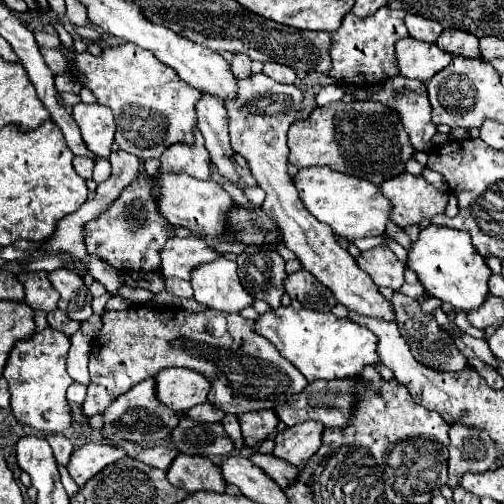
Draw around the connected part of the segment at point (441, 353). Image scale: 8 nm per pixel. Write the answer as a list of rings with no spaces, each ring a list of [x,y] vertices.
[[[400,292],[394,294],[392,298],[392,306],[396,310],[396,322],[398,322],[398,330],[402,332],[402,336],[406,338],[406,342],[410,344],[410,350],[414,354],[414,358],[418,362],[422,362],[424,366],[428,368],[434,368],[434,370],[440,370],[440,372],[456,372],[456,370],[462,370],[466,366],[466,358],[460,354],[460,350],[454,346],[452,338],[448,338],[448,334],[444,334],[442,330],[438,330],[438,324],[434,320],[432,314],[424,314],[420,310],[420,304]]]

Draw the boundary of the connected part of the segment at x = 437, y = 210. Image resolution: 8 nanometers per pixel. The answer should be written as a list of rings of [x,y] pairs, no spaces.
[[[408,172],[386,180],[380,190],[394,206],[390,220],[400,228],[408,228],[412,224],[420,224],[424,218],[444,214],[448,204],[446,194],[438,192],[422,176],[412,176]]]

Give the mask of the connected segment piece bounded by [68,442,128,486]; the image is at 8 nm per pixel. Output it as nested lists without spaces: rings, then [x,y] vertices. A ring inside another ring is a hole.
[[[88,442],[74,450],[68,464],[68,472],[78,486],[84,486],[94,474],[110,466],[110,462],[118,462],[126,456],[128,454],[124,448],[116,448],[104,442]]]

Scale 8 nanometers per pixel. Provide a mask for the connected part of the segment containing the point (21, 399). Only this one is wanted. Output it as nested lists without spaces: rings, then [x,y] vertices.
[[[50,326],[14,346],[4,368],[4,378],[10,386],[12,412],[24,426],[42,430],[46,434],[58,434],[72,424],[72,410],[66,398],[66,390],[74,382],[66,372],[68,350],[70,338],[58,330],[52,330]]]

